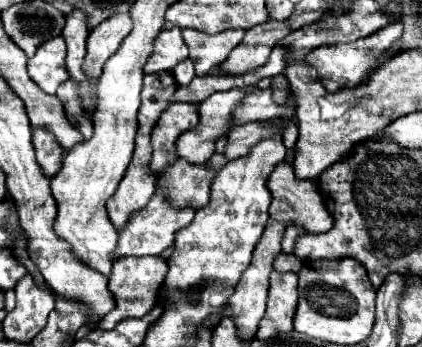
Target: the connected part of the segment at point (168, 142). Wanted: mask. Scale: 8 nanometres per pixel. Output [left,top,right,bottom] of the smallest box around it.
[151,104,199,176]

